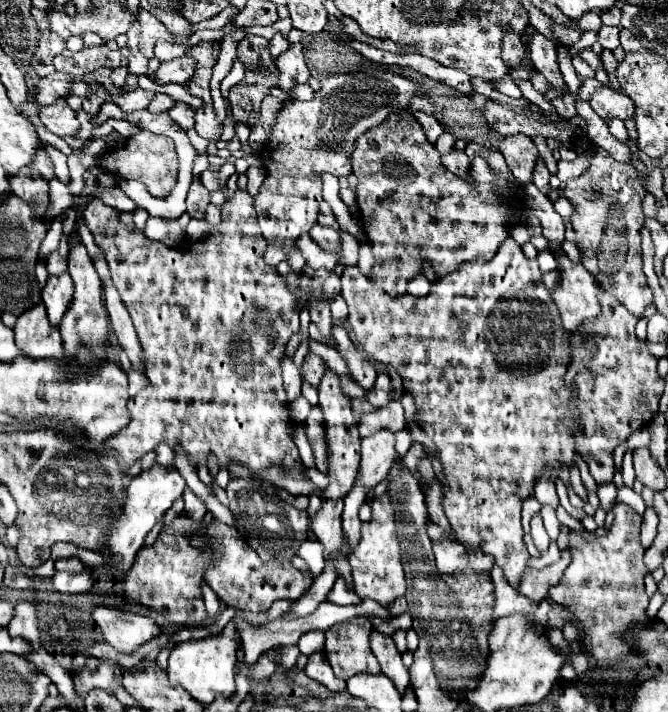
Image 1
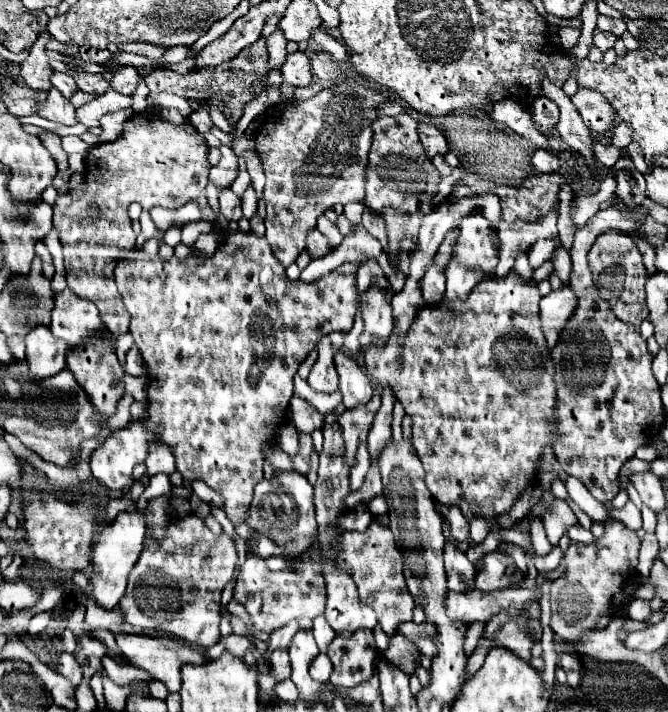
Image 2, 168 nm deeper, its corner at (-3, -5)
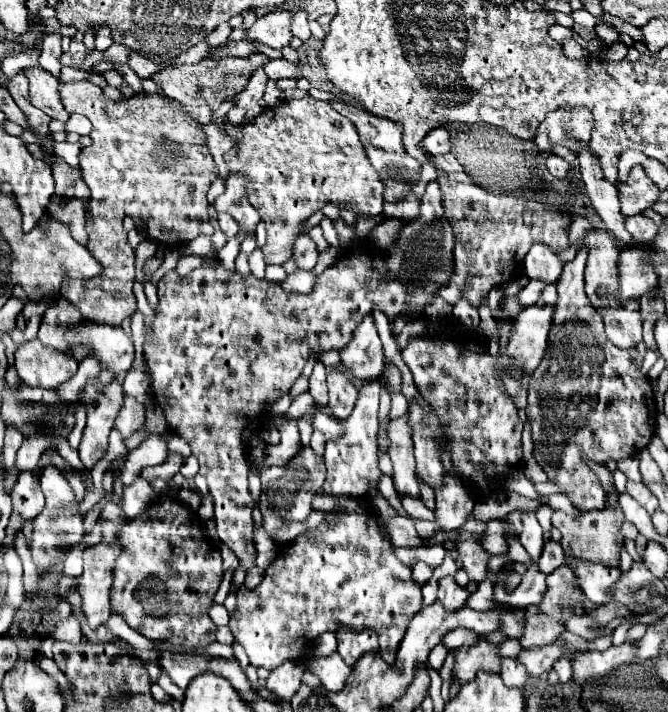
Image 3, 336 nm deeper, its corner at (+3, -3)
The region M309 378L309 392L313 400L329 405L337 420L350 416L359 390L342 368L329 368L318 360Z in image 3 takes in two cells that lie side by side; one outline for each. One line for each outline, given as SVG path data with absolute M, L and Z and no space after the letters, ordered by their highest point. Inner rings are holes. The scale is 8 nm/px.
M318 360L314 365L314 371L309 378L309 392L313 400L321 405L326 405L329 400L329 392L327 388L327 367L324 366L322 361Z
M329 368L326 381L329 392L327 405L330 406L333 417L337 420L349 417L359 395L353 380L347 376L344 369Z

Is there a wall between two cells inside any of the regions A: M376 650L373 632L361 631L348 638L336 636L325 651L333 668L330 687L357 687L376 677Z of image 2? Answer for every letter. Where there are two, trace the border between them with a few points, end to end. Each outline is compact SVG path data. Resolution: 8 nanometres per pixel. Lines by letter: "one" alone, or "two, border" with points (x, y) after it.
A: one

